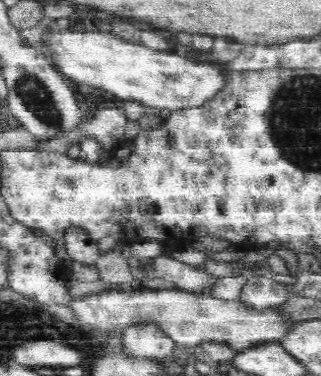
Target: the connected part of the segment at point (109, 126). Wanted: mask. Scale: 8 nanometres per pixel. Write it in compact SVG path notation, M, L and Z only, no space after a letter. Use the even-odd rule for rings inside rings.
M121 107L105 108L97 113L97 117L88 121L84 119L72 130L60 133L55 139L49 139L46 143L39 143L37 148L47 151L65 151L67 146L92 135L107 149L113 150L125 140L127 124L129 124L129 116Z

